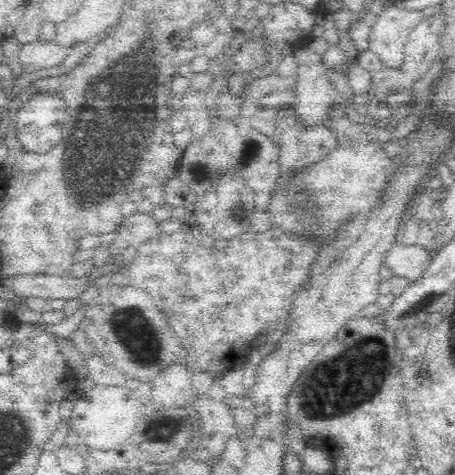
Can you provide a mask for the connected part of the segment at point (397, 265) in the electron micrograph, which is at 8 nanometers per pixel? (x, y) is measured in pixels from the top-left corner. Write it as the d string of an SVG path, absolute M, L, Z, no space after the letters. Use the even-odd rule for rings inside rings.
M396 241L385 254L383 266L391 270L395 281L413 283L422 276L432 257L422 246L404 246Z

